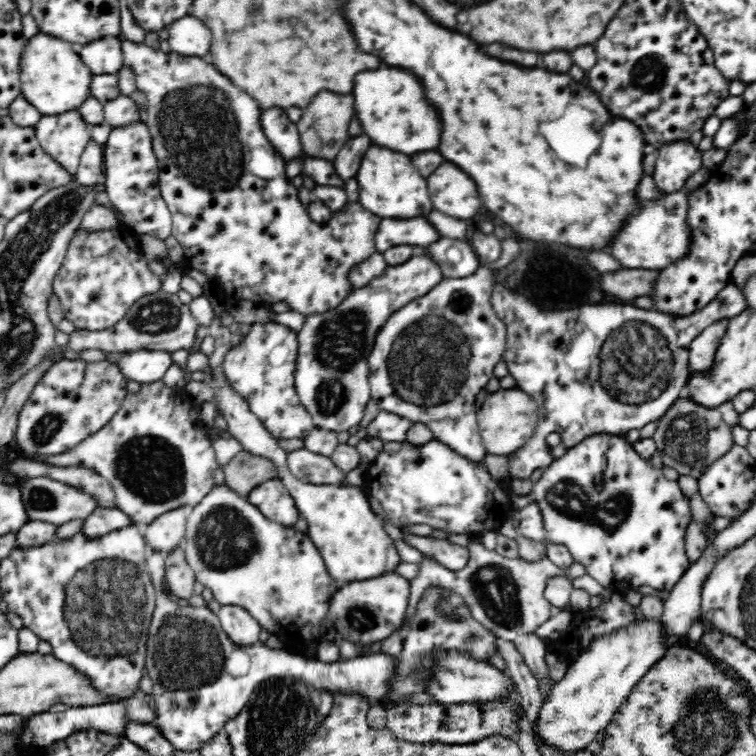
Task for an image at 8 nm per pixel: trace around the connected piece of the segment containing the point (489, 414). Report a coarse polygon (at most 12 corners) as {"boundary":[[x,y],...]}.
{"boundary":[[518,388],[495,391],[476,412],[487,452],[522,448],[538,405]]}

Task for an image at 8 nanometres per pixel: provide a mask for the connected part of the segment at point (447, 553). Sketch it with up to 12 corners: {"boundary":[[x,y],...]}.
{"boundary":[[405,534],[408,544],[444,568],[462,570],[469,548],[446,539]]}

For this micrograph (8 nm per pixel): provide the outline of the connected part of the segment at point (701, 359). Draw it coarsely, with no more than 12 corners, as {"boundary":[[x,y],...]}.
{"boundary":[[728,318],[714,322],[690,343],[691,372],[712,366]]}

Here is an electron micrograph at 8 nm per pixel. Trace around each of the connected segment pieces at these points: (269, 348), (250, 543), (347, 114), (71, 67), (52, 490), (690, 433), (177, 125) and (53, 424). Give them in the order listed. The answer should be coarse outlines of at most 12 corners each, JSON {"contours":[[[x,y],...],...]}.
{"contours":[[[253,324],[223,373],[275,439],[315,427],[299,401],[299,340],[289,326]],[[214,485],[179,542],[220,606],[271,635],[340,584],[308,533]],[[320,92],[296,123],[303,152],[336,159],[354,98]],[[27,39],[21,96],[43,115],[77,109],[92,72],[72,44]],[[48,478],[22,483],[29,520],[84,520],[97,498]],[[678,397],[653,439],[665,466],[699,479],[735,444],[717,408]],[[122,41],[184,264],[317,315],[381,219],[311,220],[262,108]],[[60,359],[20,411],[15,453],[61,455],[117,414],[126,377]]]}

